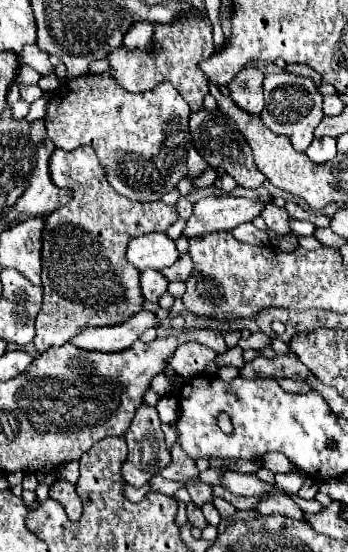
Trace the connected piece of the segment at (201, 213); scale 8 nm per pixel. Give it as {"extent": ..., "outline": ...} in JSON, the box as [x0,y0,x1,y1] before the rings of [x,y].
{"extent":[183,196,265,238],"outline":[[[235,196],[203,198],[193,206],[193,214],[187,222],[183,236],[195,238],[211,232],[229,232],[239,224],[251,222],[261,212],[265,200],[249,200]]]}

